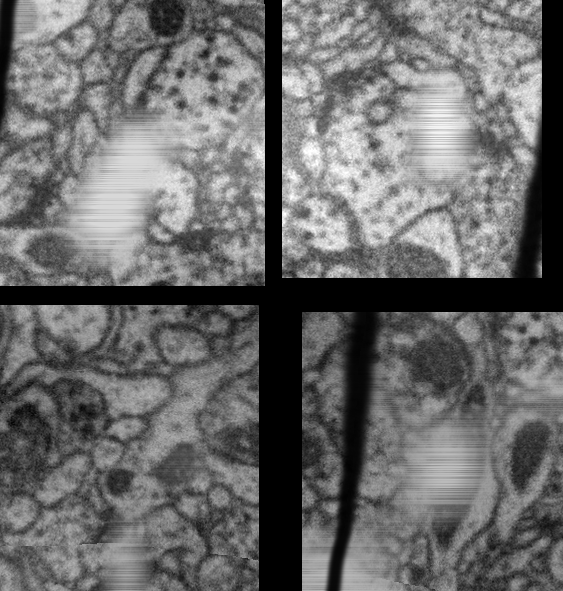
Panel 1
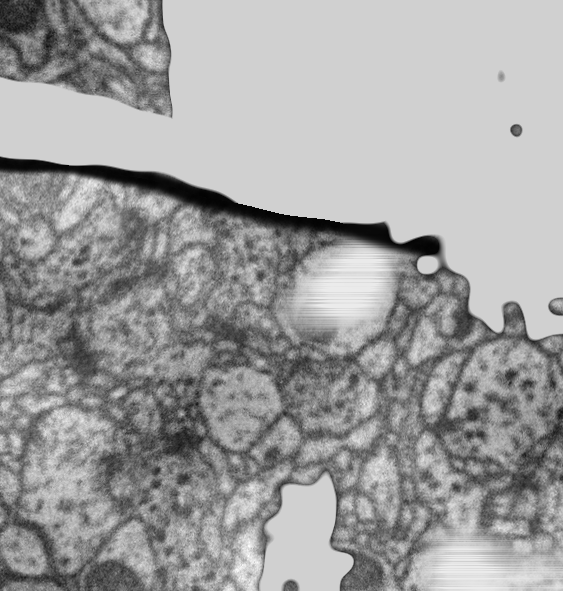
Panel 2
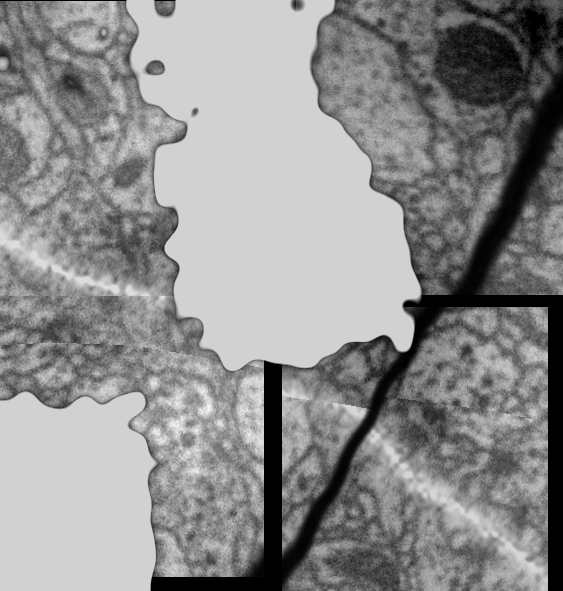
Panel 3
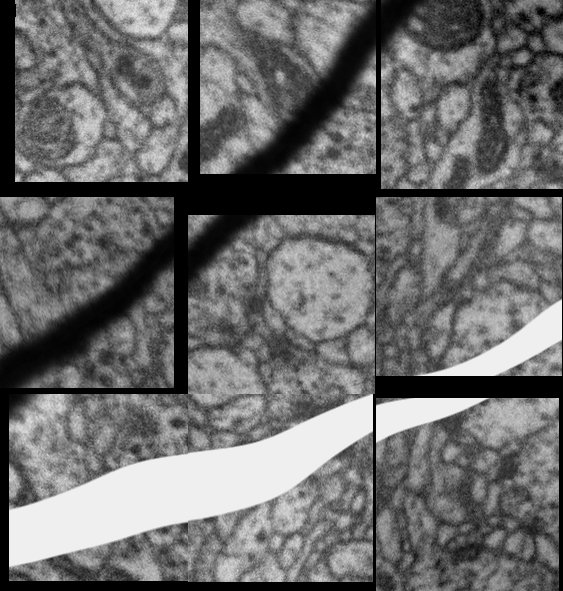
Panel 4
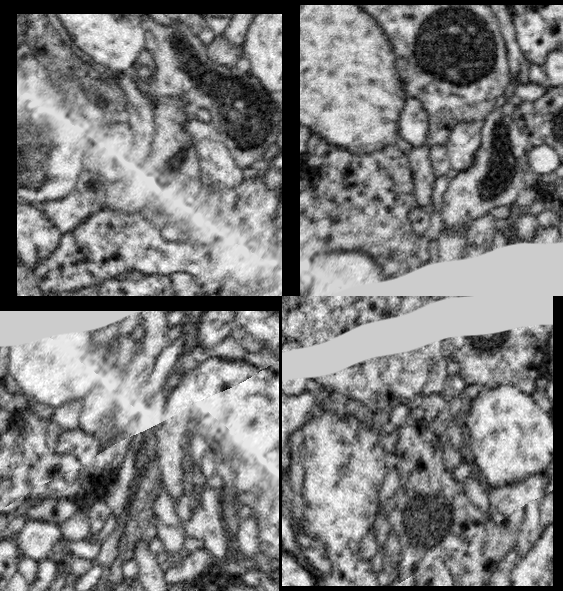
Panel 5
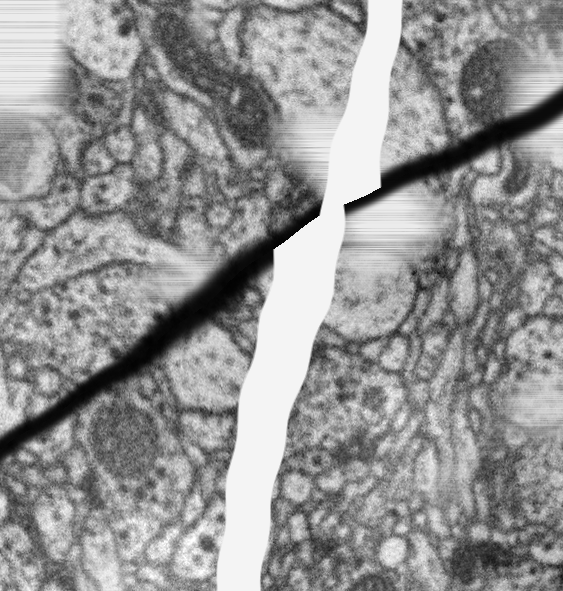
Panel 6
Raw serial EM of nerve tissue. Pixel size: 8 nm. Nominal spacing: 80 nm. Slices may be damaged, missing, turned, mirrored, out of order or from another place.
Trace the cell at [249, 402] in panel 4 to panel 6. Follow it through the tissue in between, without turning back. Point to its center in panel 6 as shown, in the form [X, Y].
[207, 432]

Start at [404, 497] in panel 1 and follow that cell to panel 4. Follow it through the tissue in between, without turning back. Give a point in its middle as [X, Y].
[354, 154]

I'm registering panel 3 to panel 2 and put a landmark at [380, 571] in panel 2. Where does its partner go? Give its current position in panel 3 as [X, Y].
[382, 563]

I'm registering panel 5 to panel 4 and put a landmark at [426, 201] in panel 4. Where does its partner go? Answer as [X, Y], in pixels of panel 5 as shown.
[439, 238]

